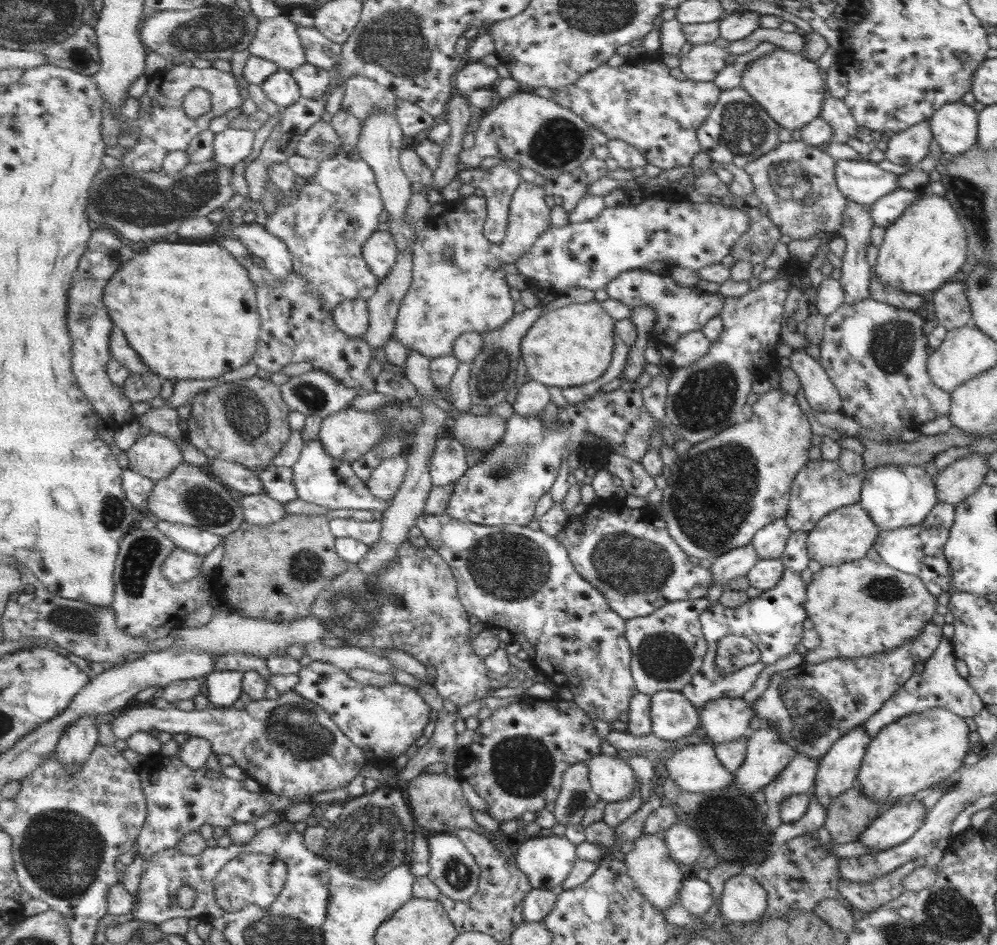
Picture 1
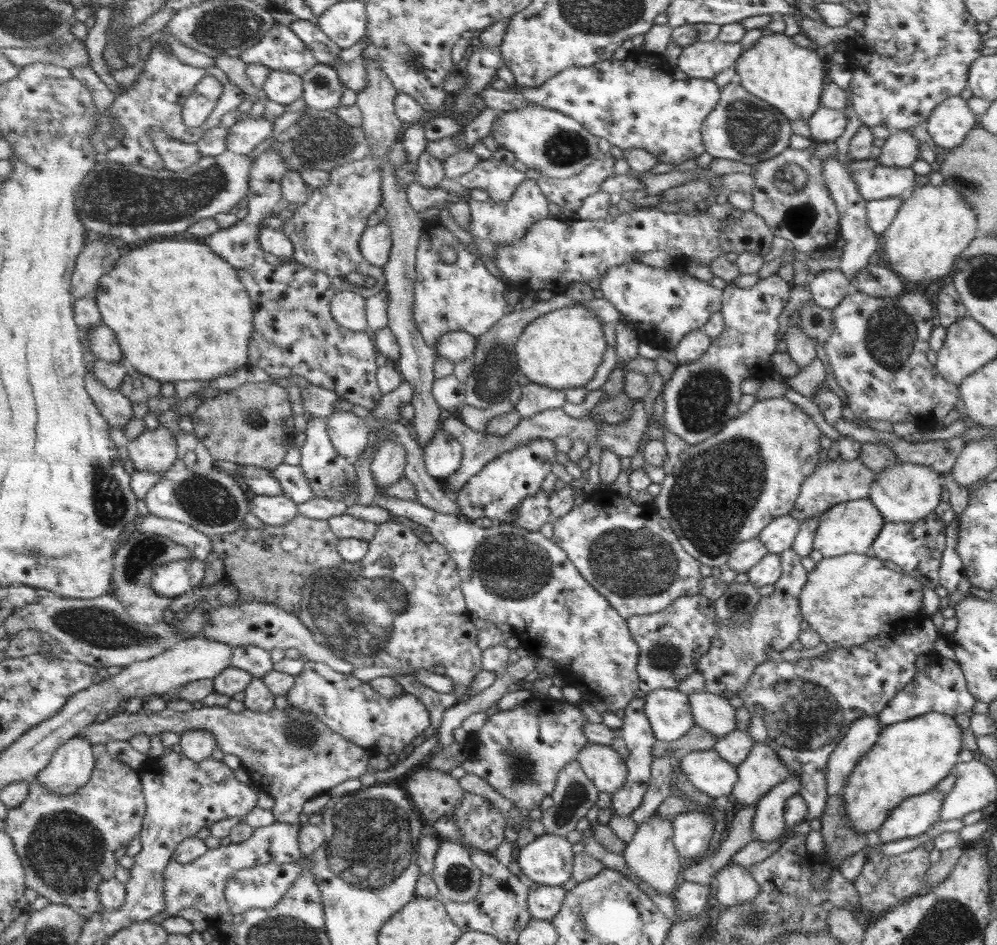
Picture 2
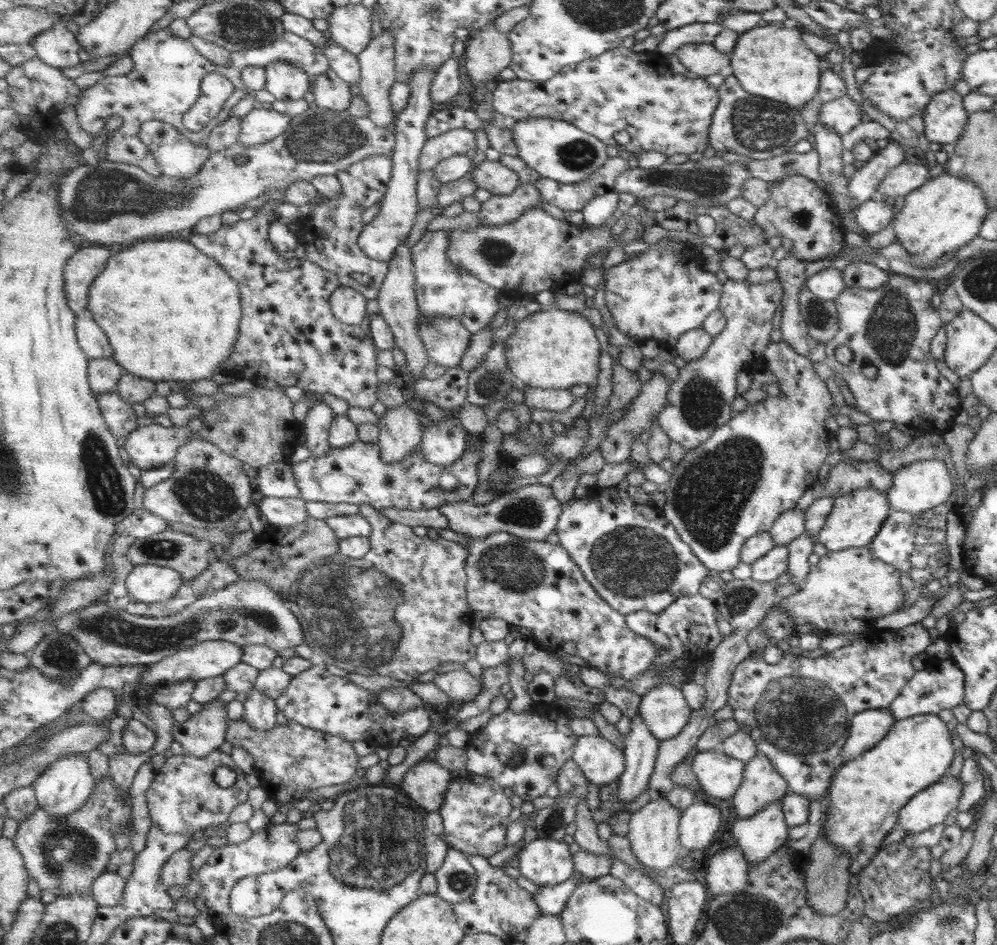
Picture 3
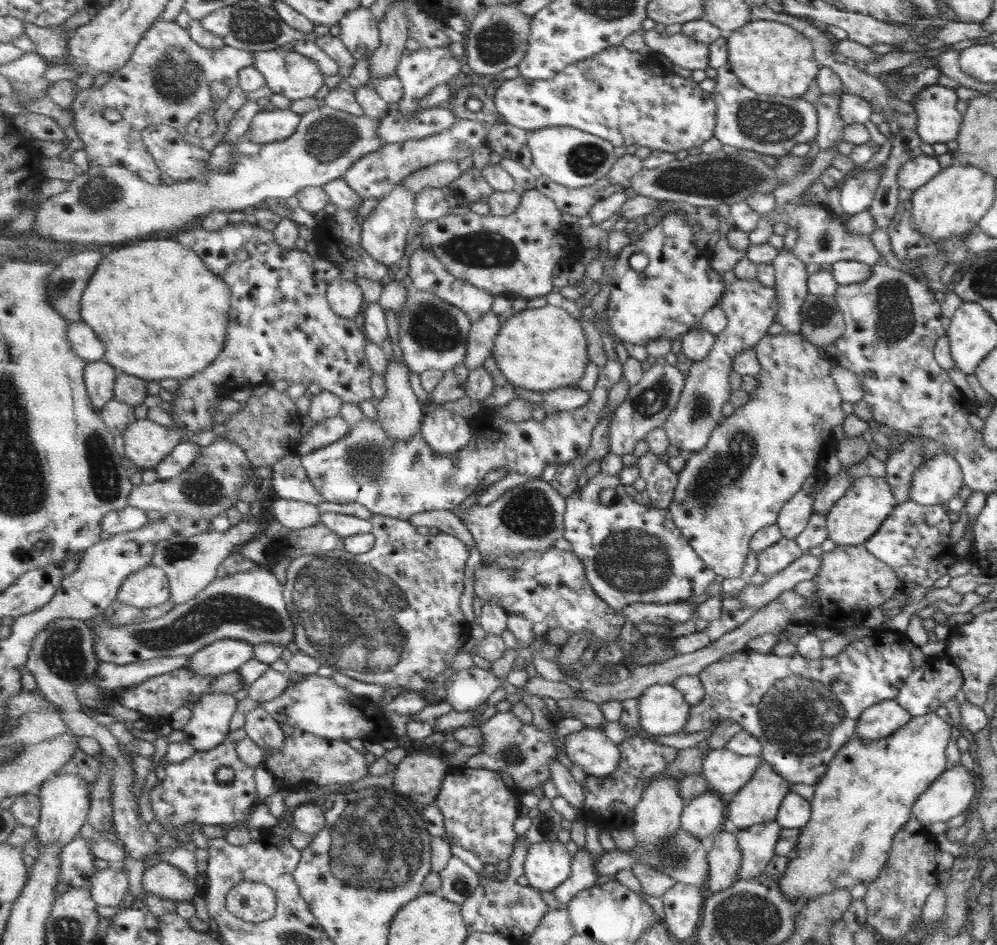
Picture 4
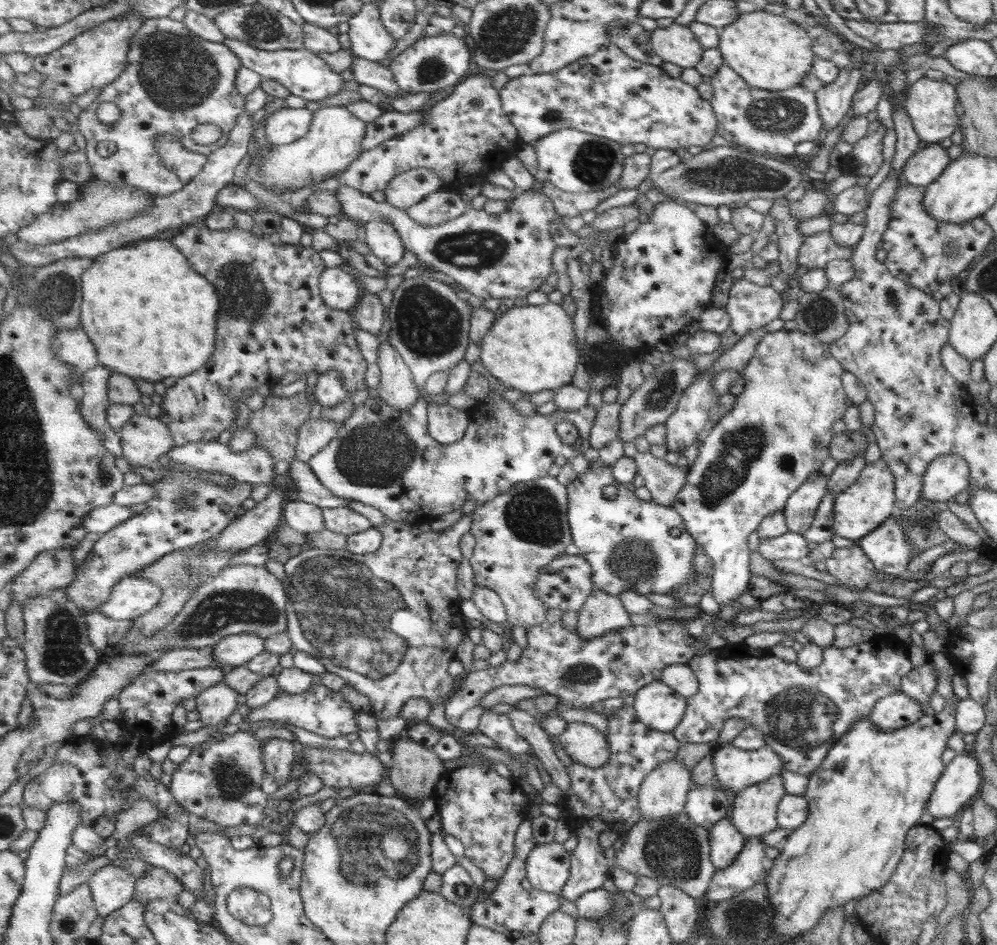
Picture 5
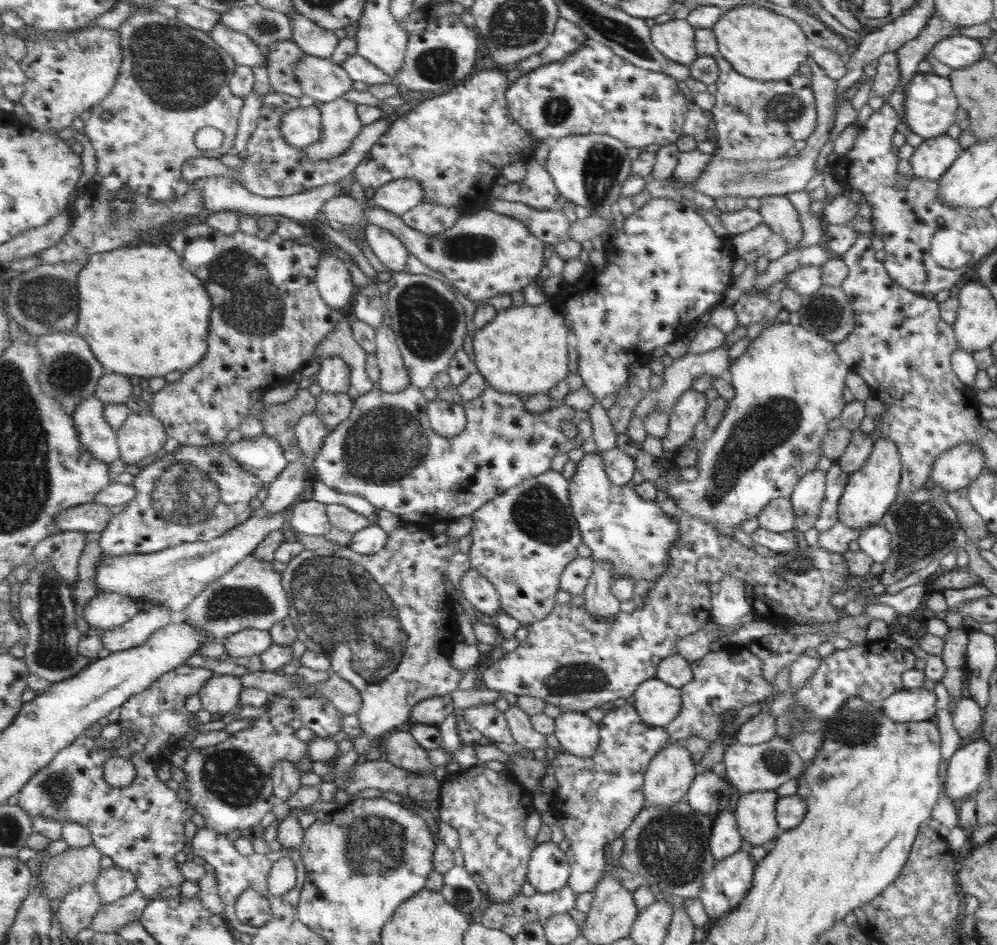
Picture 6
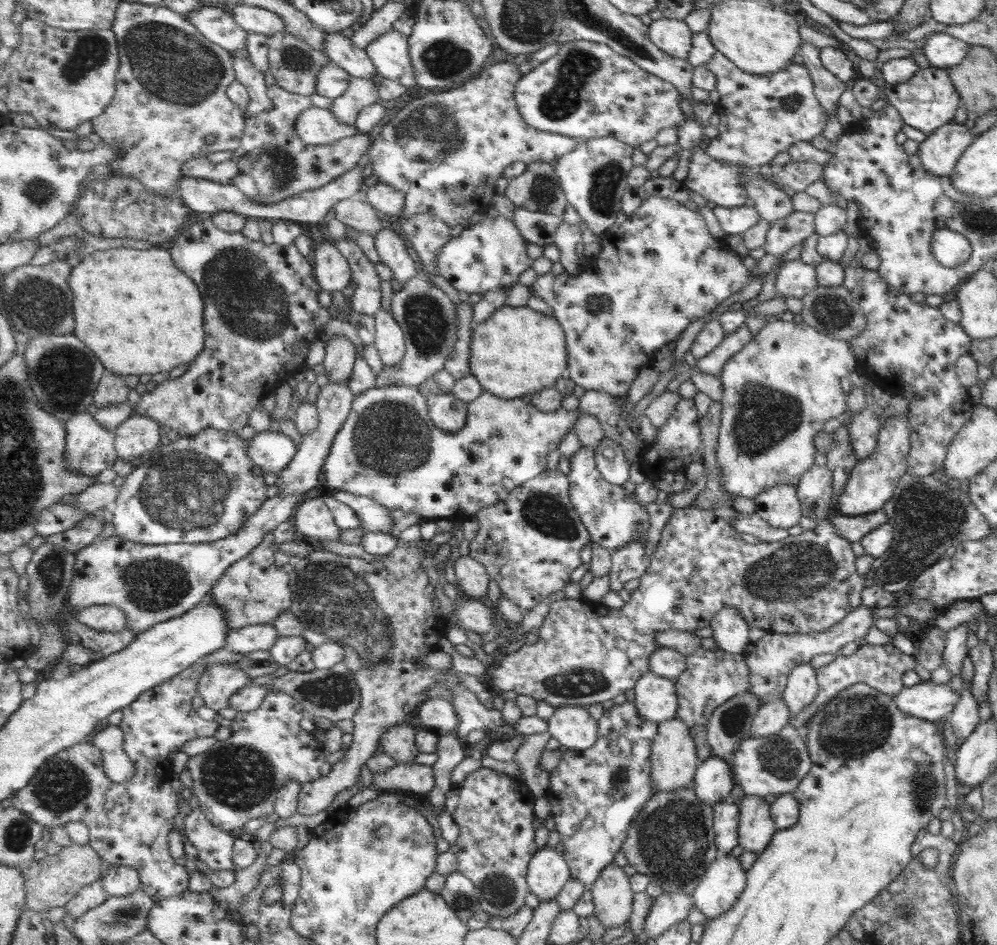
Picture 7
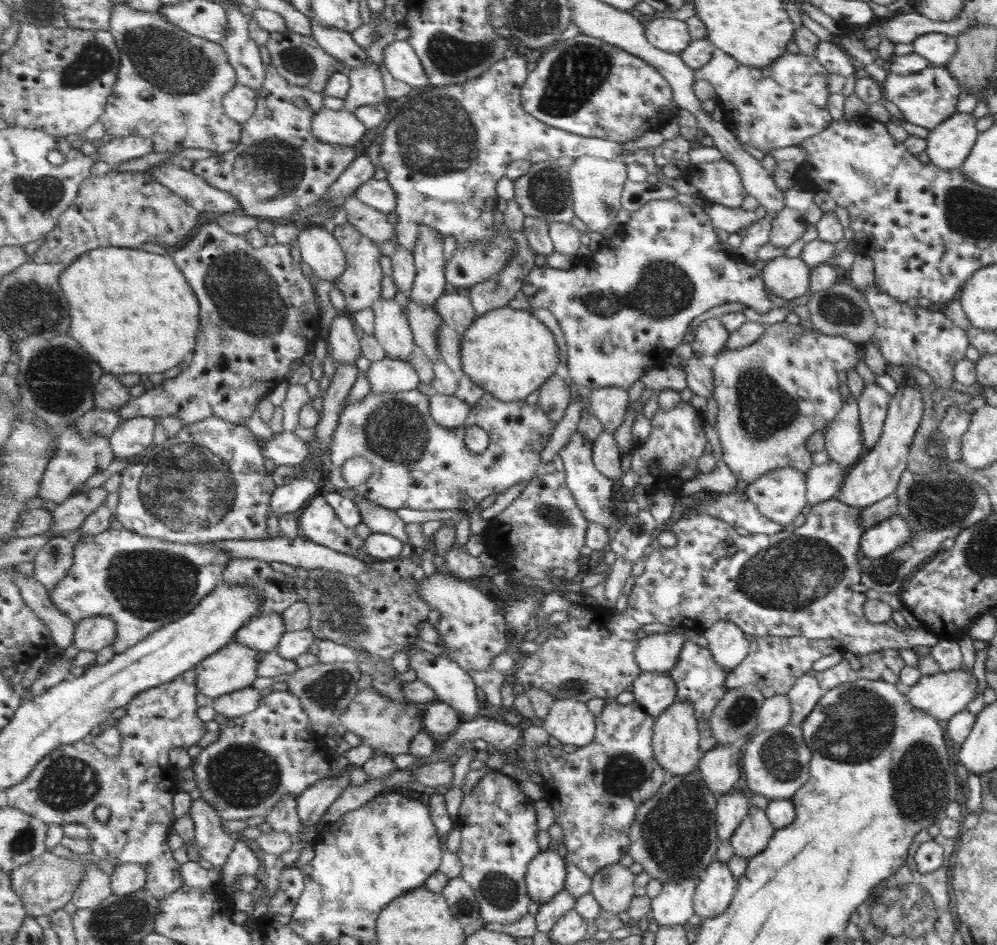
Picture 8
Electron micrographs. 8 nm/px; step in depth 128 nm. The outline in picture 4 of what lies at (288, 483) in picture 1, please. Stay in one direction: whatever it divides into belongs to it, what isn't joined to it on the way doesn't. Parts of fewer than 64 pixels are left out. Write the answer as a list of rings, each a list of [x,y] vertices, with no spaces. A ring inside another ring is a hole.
[[[608,358],[607,362],[599,369],[598,380],[591,392],[589,402],[572,411],[550,411],[542,421],[533,419],[523,422],[511,422],[501,418],[491,410],[483,409],[471,420],[473,438],[471,443],[463,451],[453,455],[436,454],[425,442],[423,430],[419,430],[417,436],[411,440],[393,440],[387,436],[383,424],[379,420],[371,422],[369,418],[363,418],[361,422],[351,425],[351,434],[347,434],[343,440],[329,444],[306,456],[302,456],[302,464],[307,472],[308,480],[313,484],[314,490],[328,502],[338,504],[358,503],[367,506],[370,512],[408,520],[413,514],[429,512],[433,510],[455,510],[470,494],[479,495],[479,484],[483,478],[495,469],[506,469],[529,477],[541,477],[543,470],[549,464],[567,464],[573,460],[582,458],[592,446],[593,430],[595,430],[601,418],[601,411],[609,402],[609,392],[613,385],[621,381],[624,376],[623,361]]]

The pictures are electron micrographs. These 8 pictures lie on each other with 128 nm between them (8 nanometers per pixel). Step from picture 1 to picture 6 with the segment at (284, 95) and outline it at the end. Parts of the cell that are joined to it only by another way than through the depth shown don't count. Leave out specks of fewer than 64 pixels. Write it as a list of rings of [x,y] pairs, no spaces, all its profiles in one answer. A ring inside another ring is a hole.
[[[222,22],[213,28],[210,35],[239,65],[253,68],[268,66],[266,50],[252,42],[246,35],[234,32]],[[304,54],[293,72],[303,88],[303,94],[319,103],[333,102],[353,88],[354,80],[349,73],[331,59]]]

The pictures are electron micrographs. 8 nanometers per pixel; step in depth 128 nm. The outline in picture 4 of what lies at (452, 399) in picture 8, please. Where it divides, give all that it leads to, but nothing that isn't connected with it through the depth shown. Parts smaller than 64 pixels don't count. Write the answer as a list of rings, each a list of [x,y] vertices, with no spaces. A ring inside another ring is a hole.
[[[443,408],[427,410],[422,430],[425,442],[439,455],[463,451],[473,438],[471,421]]]

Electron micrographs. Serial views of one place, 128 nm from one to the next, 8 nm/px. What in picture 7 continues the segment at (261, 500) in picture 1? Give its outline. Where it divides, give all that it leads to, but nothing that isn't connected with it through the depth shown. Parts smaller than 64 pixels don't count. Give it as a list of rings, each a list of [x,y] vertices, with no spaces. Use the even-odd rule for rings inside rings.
[[[311,498],[301,503],[292,520],[296,530],[310,542],[334,540],[341,542],[340,530],[323,498]]]

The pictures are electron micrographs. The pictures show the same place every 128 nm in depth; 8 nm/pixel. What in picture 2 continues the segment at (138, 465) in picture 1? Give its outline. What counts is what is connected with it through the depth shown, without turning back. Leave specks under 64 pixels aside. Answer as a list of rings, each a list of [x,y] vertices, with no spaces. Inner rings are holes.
[[[161,426],[153,430],[145,429],[143,434],[137,436],[135,440],[127,442],[125,446],[129,455],[127,462],[132,470],[149,472],[163,477],[165,473],[169,473],[179,459],[178,446],[177,436],[171,430]]]

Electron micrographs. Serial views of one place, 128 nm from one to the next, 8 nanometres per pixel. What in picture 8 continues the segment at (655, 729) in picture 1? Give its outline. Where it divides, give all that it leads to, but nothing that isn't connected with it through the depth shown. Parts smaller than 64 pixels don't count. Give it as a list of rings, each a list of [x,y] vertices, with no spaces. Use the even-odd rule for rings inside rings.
[[[643,670],[632,684],[632,693],[645,712],[658,717],[677,701],[678,688],[669,673]]]

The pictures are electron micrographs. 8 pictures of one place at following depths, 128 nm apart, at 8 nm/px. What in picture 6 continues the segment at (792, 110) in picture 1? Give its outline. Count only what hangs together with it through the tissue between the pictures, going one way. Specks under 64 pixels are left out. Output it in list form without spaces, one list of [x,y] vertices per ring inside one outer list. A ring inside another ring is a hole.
[[[748,5],[725,10],[711,30],[718,44],[717,55],[751,80],[787,80],[798,74],[797,68],[809,58],[807,39],[799,26],[788,17],[762,7]]]

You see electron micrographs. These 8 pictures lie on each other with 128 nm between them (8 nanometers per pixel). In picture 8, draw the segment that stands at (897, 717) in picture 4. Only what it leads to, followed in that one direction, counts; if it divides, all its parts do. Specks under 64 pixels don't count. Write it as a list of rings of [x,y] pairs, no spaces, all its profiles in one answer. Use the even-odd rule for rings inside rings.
[[[961,666],[947,674],[920,675],[917,683],[903,691],[915,710],[921,710],[935,720],[947,720],[973,700],[976,686],[977,680]]]

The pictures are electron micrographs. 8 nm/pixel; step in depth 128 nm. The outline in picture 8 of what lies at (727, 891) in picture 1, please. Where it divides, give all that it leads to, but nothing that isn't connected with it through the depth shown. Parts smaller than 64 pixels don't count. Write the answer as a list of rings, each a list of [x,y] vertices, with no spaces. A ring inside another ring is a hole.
[[[739,791],[717,796],[716,835],[728,841],[741,819],[747,813],[747,798]]]

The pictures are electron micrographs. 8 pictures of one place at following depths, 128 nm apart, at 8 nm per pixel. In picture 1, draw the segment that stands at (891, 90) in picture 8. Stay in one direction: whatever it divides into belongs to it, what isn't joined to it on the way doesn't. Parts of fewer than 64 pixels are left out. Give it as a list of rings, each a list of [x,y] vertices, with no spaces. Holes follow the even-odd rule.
[[[960,100],[944,103],[927,121],[931,138],[942,152],[959,156],[976,142],[977,116],[971,106]]]

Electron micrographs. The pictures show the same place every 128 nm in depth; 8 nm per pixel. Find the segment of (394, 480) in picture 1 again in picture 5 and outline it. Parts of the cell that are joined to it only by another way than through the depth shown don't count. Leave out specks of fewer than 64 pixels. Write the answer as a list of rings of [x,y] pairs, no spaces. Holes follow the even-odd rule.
[[[389,341],[381,342],[378,365],[381,369],[381,386],[376,389],[395,410],[409,412],[421,396],[409,365],[403,360],[401,353]]]

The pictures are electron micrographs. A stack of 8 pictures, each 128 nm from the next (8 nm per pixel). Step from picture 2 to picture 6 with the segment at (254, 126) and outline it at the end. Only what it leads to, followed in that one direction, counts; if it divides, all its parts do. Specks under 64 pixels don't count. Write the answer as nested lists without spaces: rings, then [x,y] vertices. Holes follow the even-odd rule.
[[[317,105],[295,108],[282,117],[281,134],[295,148],[310,147],[323,132],[325,128]]]

